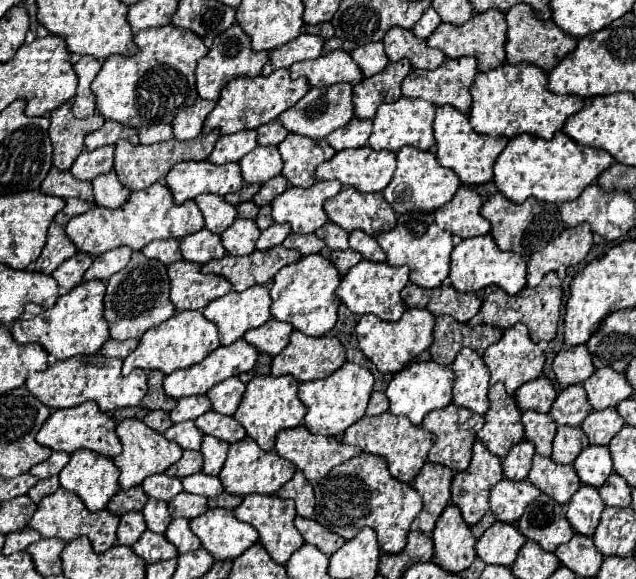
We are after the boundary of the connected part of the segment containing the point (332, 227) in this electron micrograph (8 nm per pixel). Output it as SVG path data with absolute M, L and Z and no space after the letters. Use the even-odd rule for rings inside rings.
M327 221L325 225L321 225L315 231L315 235L321 237L327 243L327 247L331 247L331 249L341 249L341 251L349 249L349 239L347 239L349 233L345 229L341 229L339 225L331 223L331 221Z

